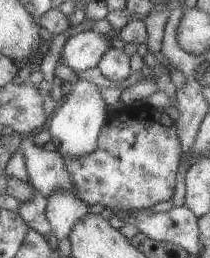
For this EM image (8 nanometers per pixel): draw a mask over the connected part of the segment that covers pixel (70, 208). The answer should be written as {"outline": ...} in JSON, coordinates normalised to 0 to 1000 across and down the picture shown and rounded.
{"outline":[[[281,733],[229,760],[229,841],[262,907],[286,926],[319,919],[357,853],[414,826],[414,802],[338,740]]]}

